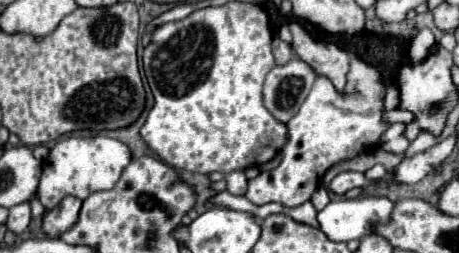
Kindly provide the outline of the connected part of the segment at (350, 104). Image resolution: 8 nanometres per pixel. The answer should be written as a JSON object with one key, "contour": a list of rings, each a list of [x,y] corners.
{"contour":[[[354,56],[346,78],[346,90],[338,92],[330,78],[318,76],[300,112],[288,122],[288,142],[280,152],[280,166],[270,172],[260,172],[248,182],[244,196],[252,204],[262,206],[278,202],[296,208],[310,200],[320,178],[332,164],[378,148],[380,136],[390,128],[390,122],[384,120],[386,84],[382,78],[382,66],[368,64],[360,56]]]}

